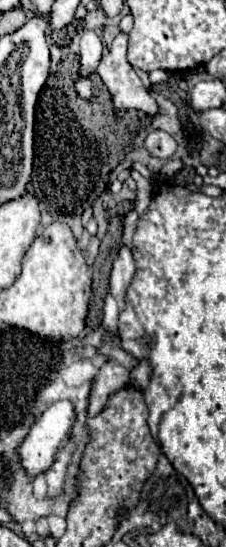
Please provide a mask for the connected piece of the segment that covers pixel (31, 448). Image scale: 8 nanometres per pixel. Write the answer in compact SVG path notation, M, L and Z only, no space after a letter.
M55 401L31 427L29 435L19 447L21 463L29 475L37 475L49 469L55 453L63 447L69 437L73 423L71 401Z

